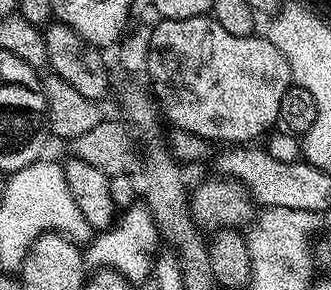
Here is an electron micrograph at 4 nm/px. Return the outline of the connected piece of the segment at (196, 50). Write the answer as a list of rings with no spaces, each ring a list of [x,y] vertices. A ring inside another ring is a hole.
[[[211,16],[186,20],[166,18],[157,23],[151,27],[146,74],[152,77],[159,113],[166,122],[168,117],[169,127],[194,132],[194,136],[202,136],[210,144],[252,144],[263,139],[279,123],[282,96],[286,88],[293,85],[292,73],[286,56],[282,56],[267,37],[233,36]]]

